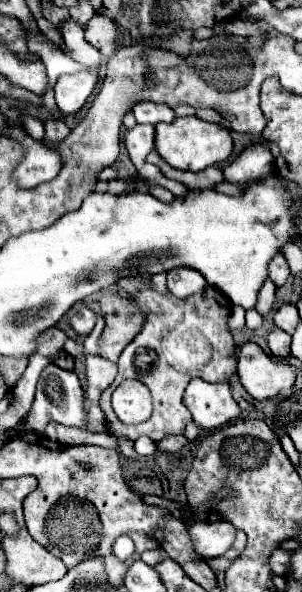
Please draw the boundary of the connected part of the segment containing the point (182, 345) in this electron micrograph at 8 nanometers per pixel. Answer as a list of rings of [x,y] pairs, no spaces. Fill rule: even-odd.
[[[206,287],[204,293],[196,293],[184,301],[176,299],[172,293],[158,295],[150,289],[142,291],[136,297],[136,303],[148,315],[144,329],[136,335],[136,339],[122,351],[118,359],[118,377],[116,381],[102,393],[100,409],[106,415],[108,429],[116,437],[138,439],[142,435],[162,441],[168,435],[182,435],[186,425],[192,421],[192,415],[186,407],[182,407],[182,395],[190,379],[200,377],[208,383],[226,383],[236,373],[236,359],[232,357],[234,341],[228,329],[228,317],[232,305],[224,293],[214,287]],[[124,379],[142,381],[154,399],[154,413],[146,423],[131,427],[122,423],[110,407],[112,391]]]

